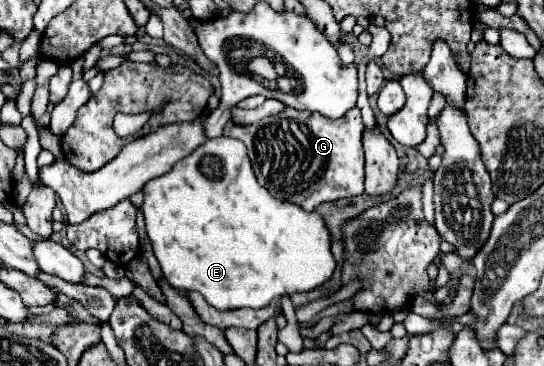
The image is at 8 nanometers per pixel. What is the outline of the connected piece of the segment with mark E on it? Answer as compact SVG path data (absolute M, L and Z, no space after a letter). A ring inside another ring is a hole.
M217 137L217 139L209 139L205 141L201 147L197 147L197 151L193 151L193 155L187 155L185 159L181 159L179 163L173 165L173 169L165 175L161 175L161 179L153 179L149 183L145 183L143 187L145 193L145 203L143 203L143 215L145 215L145 225L147 225L147 235L151 239L155 257L163 269L163 275L167 279L169 285L173 285L175 289L185 289L185 291L197 291L205 297L205 301L209 305L213 305L219 311L231 311L231 309L241 309L241 307L249 307L249 309L261 309L267 307L275 297L283 297L283 295L291 295L291 293L303 293L303 291L313 291L317 287L321 287L325 281L331 279L333 271L335 271L335 259L331 255L331 235L329 229L323 221L323 217L317 211L305 211L303 207L289 203L289 201L281 201L277 197L273 197L265 187L261 187L255 179L253 167L249 163L247 157L247 149L239 139L231 139L231 137Z

